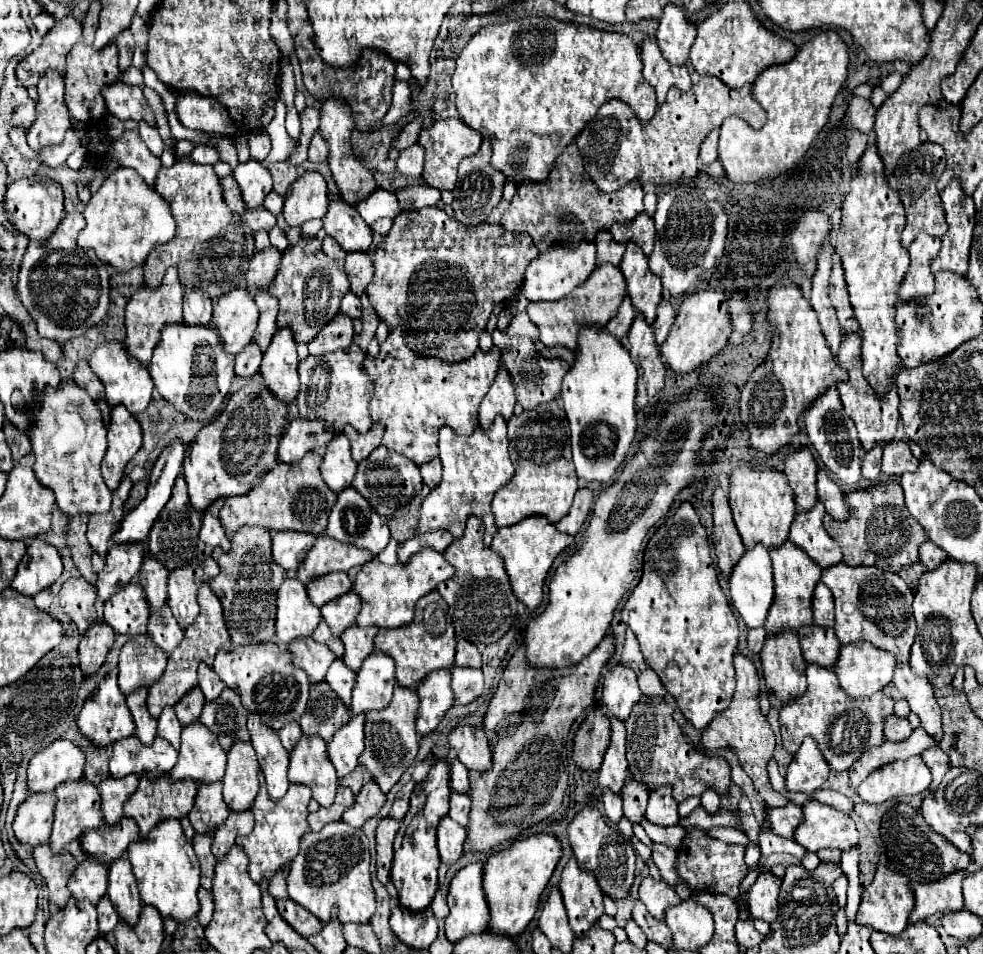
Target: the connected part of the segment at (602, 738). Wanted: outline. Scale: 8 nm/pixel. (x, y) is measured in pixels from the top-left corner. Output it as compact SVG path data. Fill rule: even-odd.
M594 712L584 718L576 736L572 760L582 770L598 770L604 758L604 752L610 744L610 722L608 716Z

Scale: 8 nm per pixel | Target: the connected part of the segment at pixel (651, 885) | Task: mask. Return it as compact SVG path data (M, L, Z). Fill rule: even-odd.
M646 876L640 882L638 896L646 904L648 912L654 918L664 918L664 912L672 904L678 904L680 902L680 896L674 892L674 888L670 888L670 884L666 884L662 878L660 880L654 880L652 876Z

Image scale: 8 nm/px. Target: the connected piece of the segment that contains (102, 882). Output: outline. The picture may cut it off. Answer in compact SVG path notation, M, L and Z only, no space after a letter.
M94 858L80 862L68 884L74 898L88 898L92 904L96 904L106 894L106 886L108 868L106 864L98 864Z

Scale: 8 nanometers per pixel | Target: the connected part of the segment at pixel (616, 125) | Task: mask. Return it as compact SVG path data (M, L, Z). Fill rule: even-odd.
M702 76L698 84L692 84L690 92L678 92L678 88L670 88L666 102L658 108L658 112L652 116L652 120L638 120L638 116L630 110L628 104L622 104L622 100L608 100L602 104L598 114L586 124L586 128L576 136L578 150L582 152L582 158L586 158L586 172L588 176L596 182L596 186L604 192L614 192L626 182L638 178L642 184L644 182L680 182L680 180L690 180L698 172L698 150L706 134L714 128L720 128L722 120L726 116L740 116L746 120L752 128L762 128L766 122L766 112L764 108L754 100L752 88L726 88L722 80L716 76Z

